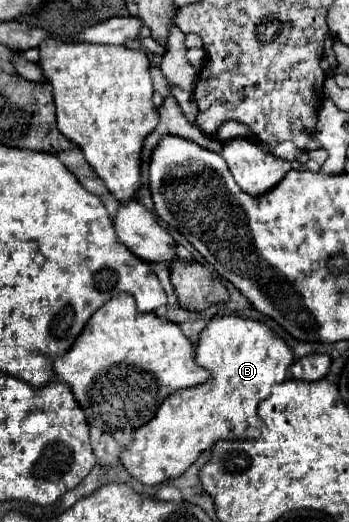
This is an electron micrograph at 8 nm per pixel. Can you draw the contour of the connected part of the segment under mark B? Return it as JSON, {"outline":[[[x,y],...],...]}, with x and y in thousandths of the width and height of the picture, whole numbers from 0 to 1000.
{"outline":[[[648,603],[613,607],[579,634],[562,692],[607,715],[607,726],[481,757],[447,795],[384,826],[378,849],[344,868],[344,887],[367,910],[413,929],[458,929],[516,914],[619,845],[745,837],[751,807],[734,780],[774,757],[785,738],[819,726],[842,680],[819,653],[756,619]]]}

